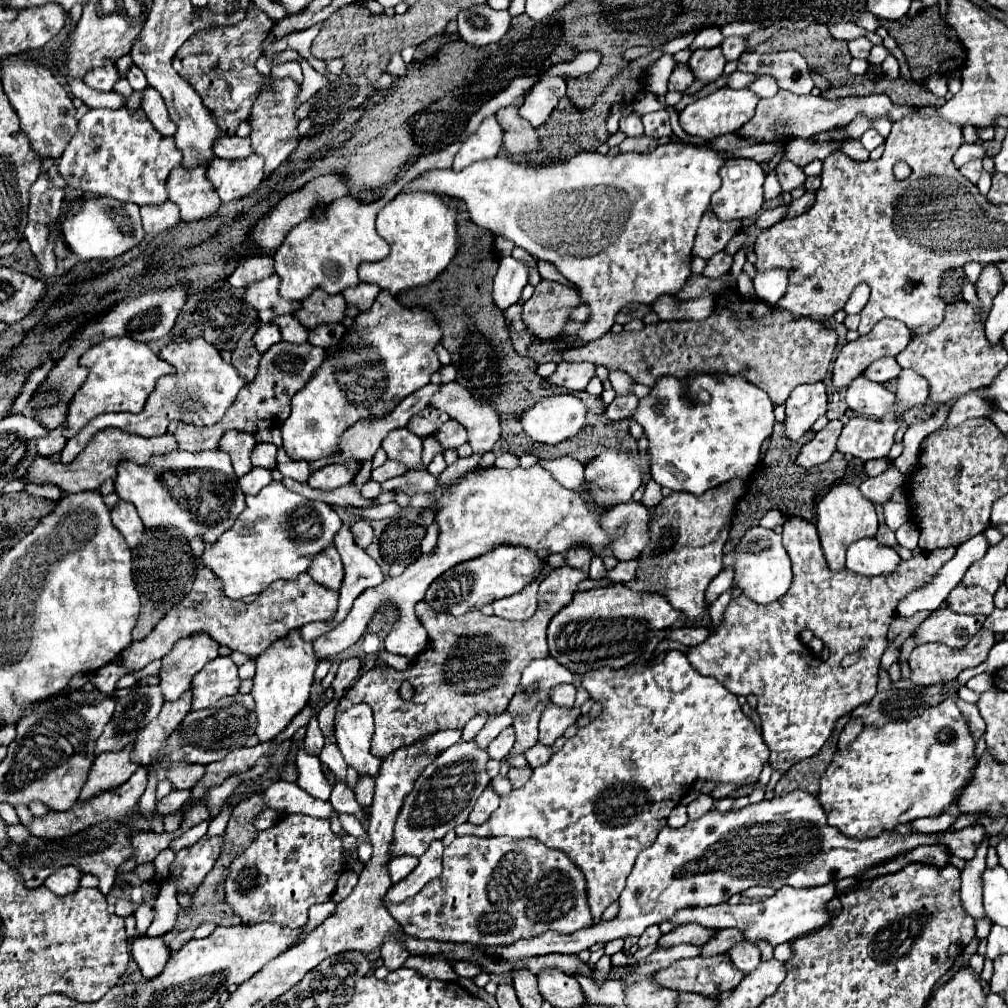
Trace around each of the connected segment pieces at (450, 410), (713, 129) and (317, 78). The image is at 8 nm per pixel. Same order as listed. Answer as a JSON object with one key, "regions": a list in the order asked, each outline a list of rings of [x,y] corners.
{"regions":[[[[455,383],[443,385],[435,399],[431,399],[431,405],[445,411],[467,429],[473,453],[481,455],[493,449],[499,439],[499,417],[487,407],[487,403],[475,403],[465,387]]],[[[721,87],[713,93],[709,93],[707,97],[697,99],[691,105],[687,105],[679,113],[679,123],[681,123],[685,133],[701,137],[701,139],[713,139],[713,137],[719,137],[719,135],[725,135],[725,133],[735,133],[743,127],[743,123],[747,123],[755,115],[757,101],[759,101],[759,97],[747,87],[745,89]]],[[[301,61],[301,67],[303,67],[303,75],[305,75],[305,81],[303,81],[303,85],[301,85],[301,91],[299,91],[299,97],[297,97],[297,101],[299,101],[299,105],[303,105],[305,101],[309,101],[309,97],[313,97],[323,85],[327,85],[329,81],[321,75],[321,73],[317,73],[307,61]]]]}

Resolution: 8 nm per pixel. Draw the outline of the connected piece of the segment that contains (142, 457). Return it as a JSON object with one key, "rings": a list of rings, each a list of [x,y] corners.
{"rings":[[[105,429],[95,435],[95,439],[87,445],[87,449],[71,465],[63,465],[59,461],[53,463],[47,457],[35,457],[35,463],[27,471],[27,479],[33,483],[55,483],[65,493],[79,493],[87,489],[99,489],[107,479],[115,479],[117,467],[121,461],[149,463],[153,455],[167,455],[177,449],[179,449],[179,443],[171,433],[145,439],[131,433],[123,433],[121,429]]]}

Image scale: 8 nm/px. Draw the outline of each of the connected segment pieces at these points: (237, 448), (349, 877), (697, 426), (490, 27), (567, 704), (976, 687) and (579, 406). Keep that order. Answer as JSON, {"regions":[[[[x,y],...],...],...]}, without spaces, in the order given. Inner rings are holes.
{"regions":[[[[227,431],[221,437],[219,449],[231,455],[231,463],[235,469],[235,475],[241,477],[245,475],[253,465],[251,465],[251,451],[257,445],[255,437],[251,433],[239,433],[239,431]]],[[[345,871],[345,873],[339,877],[339,881],[337,881],[337,889],[335,889],[335,893],[333,893],[333,899],[335,899],[335,901],[345,899],[345,897],[351,893],[351,889],[355,887],[355,883],[357,883],[357,873],[355,873],[355,871]]],[[[695,375],[691,383],[659,379],[651,393],[639,401],[635,419],[649,437],[649,451],[653,455],[651,477],[661,487],[669,487],[671,491],[687,491],[693,495],[701,495],[707,489],[719,487],[737,477],[749,477],[761,459],[761,445],[771,437],[775,425],[773,403],[767,393],[745,379],[735,379],[729,375]],[[697,391],[707,391],[711,399],[707,403],[697,403]]],[[[489,5],[471,7],[461,11],[457,17],[459,35],[463,41],[483,47],[489,43],[497,43],[511,27],[511,15],[507,11],[495,11]]],[[[559,685],[559,687],[555,687],[555,693],[551,693],[551,701],[557,707],[571,709],[573,701],[575,701],[575,685]]],[[[988,673],[979,674],[971,678],[966,686],[977,693],[983,693],[994,685],[993,676]]],[[[571,393],[543,397],[523,411],[521,423],[533,441],[557,445],[581,431],[585,425],[585,405]]]]}

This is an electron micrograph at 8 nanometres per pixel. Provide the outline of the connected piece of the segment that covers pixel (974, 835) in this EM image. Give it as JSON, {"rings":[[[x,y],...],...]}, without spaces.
{"rings":[[[975,823],[971,827],[965,827],[963,831],[945,833],[939,843],[947,845],[949,851],[951,851],[951,855],[969,861],[975,855],[977,847],[983,843],[983,839],[985,839],[985,827],[979,825],[979,823]]]}

